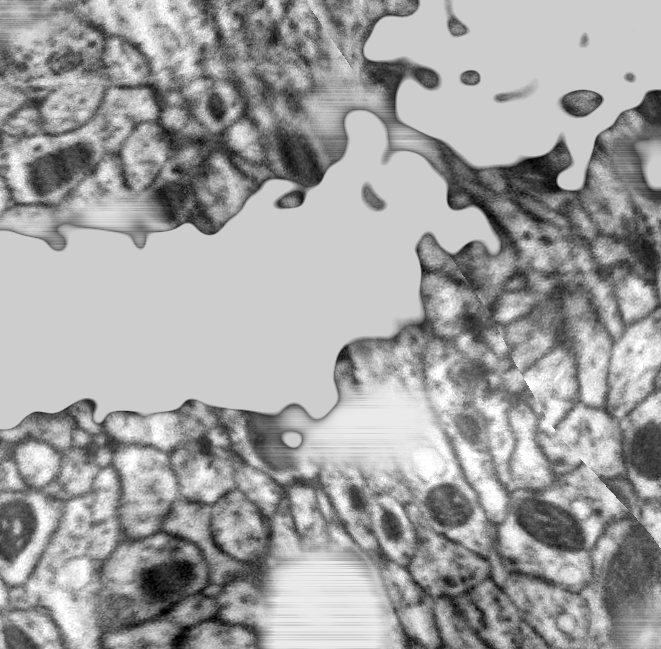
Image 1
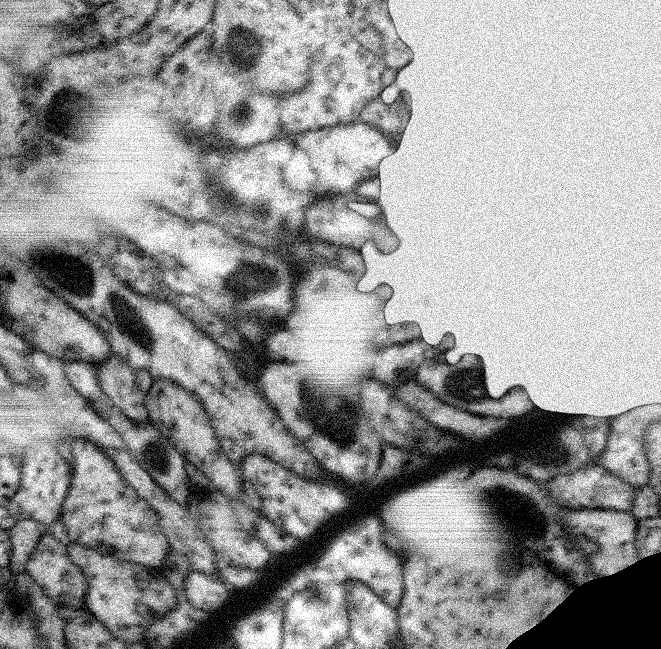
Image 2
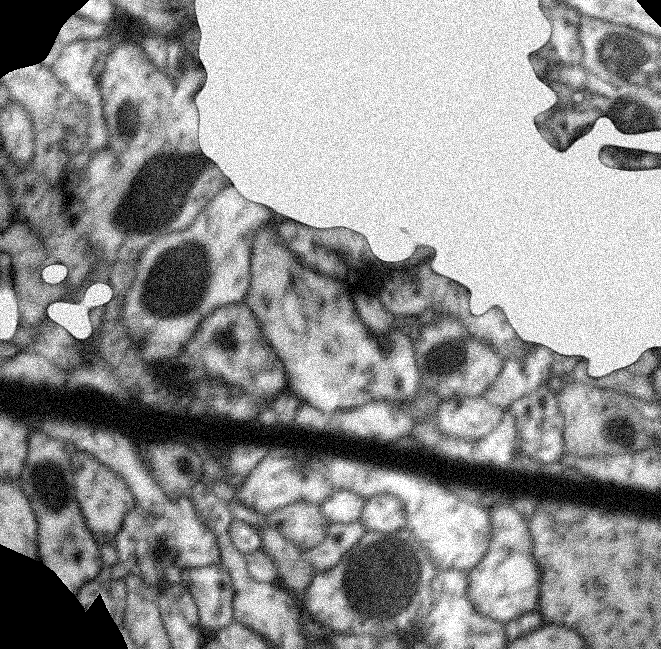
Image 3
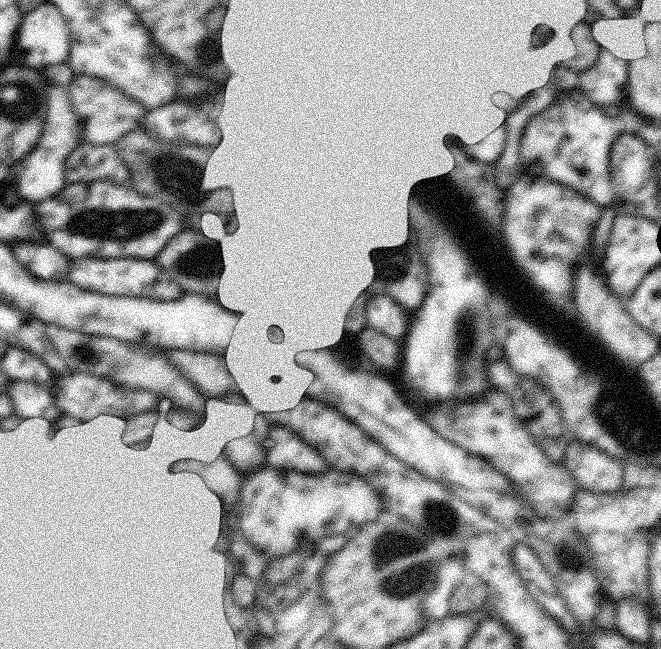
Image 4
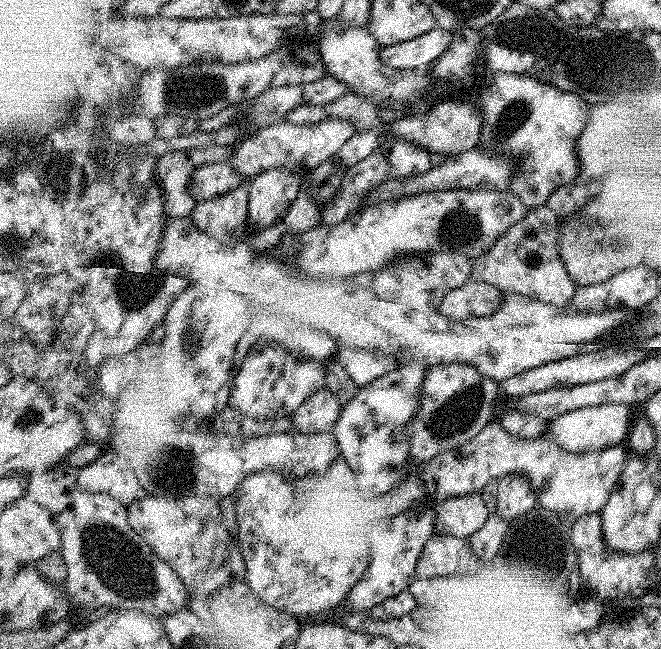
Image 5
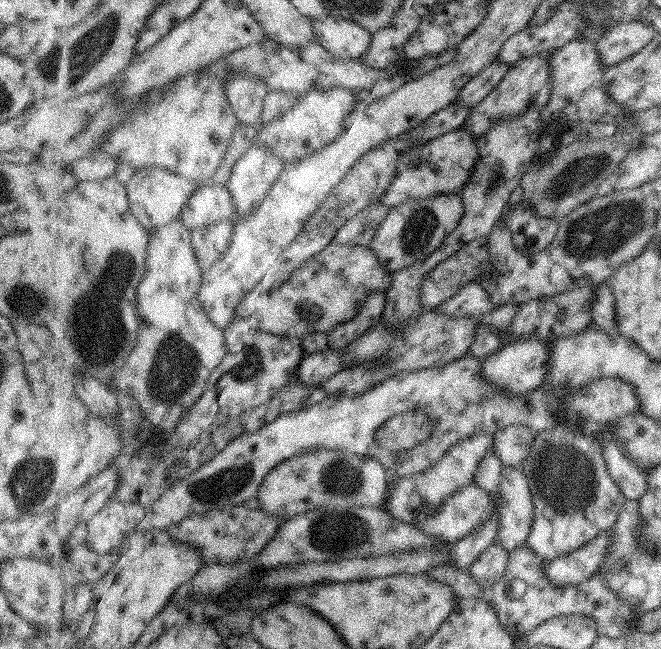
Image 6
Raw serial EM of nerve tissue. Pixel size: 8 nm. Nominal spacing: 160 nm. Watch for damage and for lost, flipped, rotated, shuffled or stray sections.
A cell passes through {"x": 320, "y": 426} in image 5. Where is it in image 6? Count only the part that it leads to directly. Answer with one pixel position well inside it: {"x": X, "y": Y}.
{"x": 318, "y": 370}

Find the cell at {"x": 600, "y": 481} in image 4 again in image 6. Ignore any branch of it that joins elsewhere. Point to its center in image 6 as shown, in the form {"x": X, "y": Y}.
{"x": 109, "y": 530}

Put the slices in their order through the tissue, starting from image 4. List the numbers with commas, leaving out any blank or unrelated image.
4, 2, 6, 3, 5, 1

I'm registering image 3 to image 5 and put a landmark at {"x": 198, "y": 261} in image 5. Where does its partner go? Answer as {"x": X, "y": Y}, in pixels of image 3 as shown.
{"x": 242, "y": 224}

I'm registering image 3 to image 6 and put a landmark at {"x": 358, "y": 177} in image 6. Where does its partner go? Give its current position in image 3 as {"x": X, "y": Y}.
{"x": 416, "y": 275}

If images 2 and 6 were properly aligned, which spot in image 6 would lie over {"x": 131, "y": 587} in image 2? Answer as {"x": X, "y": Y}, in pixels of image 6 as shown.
{"x": 460, "y": 627}

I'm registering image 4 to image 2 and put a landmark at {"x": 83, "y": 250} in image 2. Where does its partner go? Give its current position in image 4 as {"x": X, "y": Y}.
{"x": 588, "y": 429}

